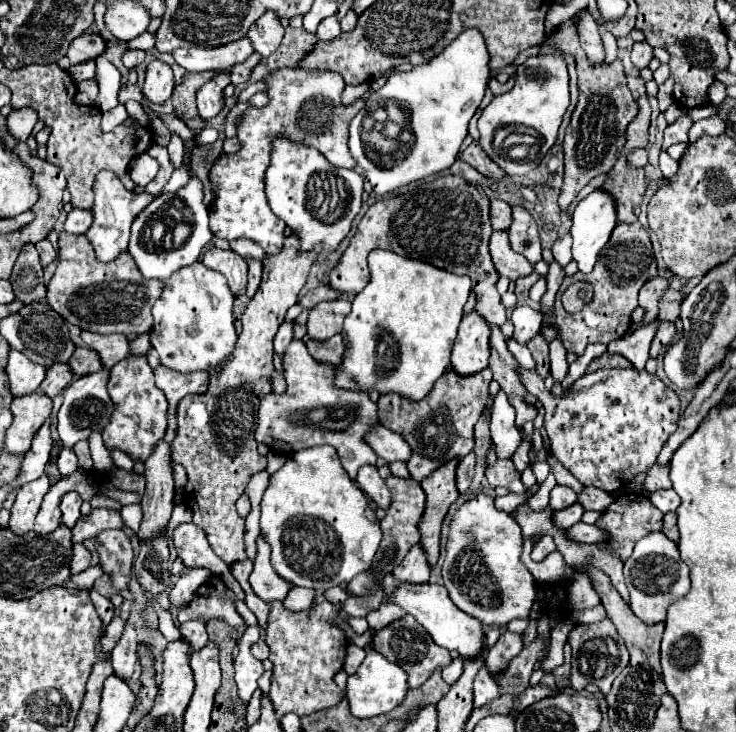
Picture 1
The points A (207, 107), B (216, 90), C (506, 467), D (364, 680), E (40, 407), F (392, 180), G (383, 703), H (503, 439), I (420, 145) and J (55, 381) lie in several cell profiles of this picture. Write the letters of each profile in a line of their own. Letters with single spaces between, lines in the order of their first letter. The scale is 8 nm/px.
A B
C
D G
E
F I
H
J

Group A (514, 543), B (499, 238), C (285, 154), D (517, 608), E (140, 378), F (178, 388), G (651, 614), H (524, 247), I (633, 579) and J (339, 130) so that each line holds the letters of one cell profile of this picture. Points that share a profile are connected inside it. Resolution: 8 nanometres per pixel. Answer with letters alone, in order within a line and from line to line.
A D
B
C
E
F
G I
H
J

